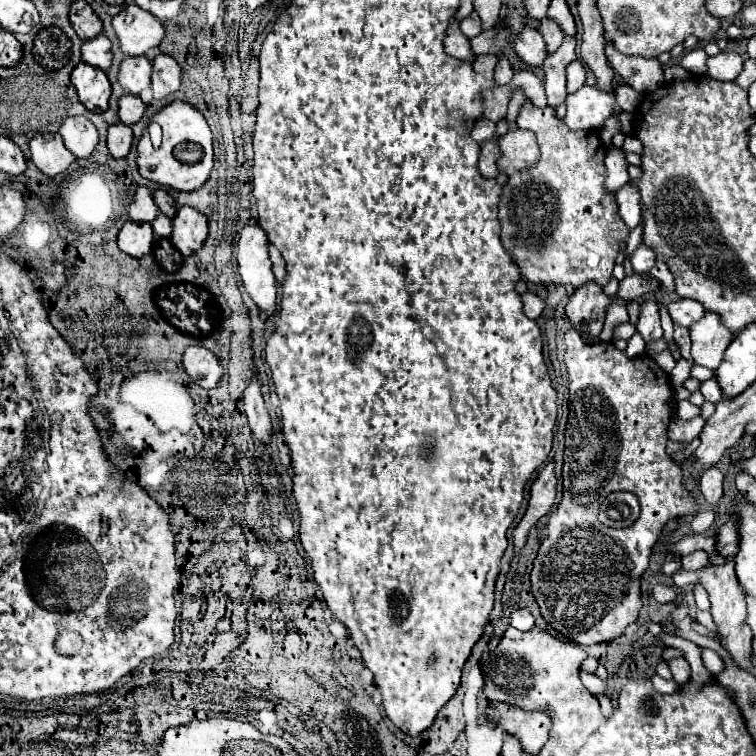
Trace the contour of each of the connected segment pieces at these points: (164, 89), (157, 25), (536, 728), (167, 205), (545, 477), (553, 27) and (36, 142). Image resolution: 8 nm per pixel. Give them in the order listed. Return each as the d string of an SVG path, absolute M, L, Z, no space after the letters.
M156 55L152 59L152 91L154 99L164 99L166 95L180 89L182 67L168 55Z
M136 3L126 5L126 9L114 15L112 27L120 39L122 53L132 57L144 55L150 47L158 47L164 37L164 25Z
M498 703L490 705L484 715L504 733L514 735L528 755L538 755L548 739L550 717L546 713L526 713L514 705Z
M156 189L156 191L152 193L152 197L154 197L154 203L158 205L158 209L160 209L160 213L162 213L162 215L166 215L166 217L170 217L170 219L176 215L174 197L172 197L172 195L168 195L164 189Z
M548 463L536 477L536 481L532 483L532 491L530 491L530 501L528 501L528 509L522 517L522 521L516 525L514 533L512 533L512 541L514 541L514 549L522 549L528 537L528 531L532 529L532 525L544 517L552 505L554 505L554 497L556 497L556 477L554 477L554 463Z
M542 19L542 25L540 25L538 31L542 33L542 37L544 37L544 41L546 41L546 51L548 51L548 55L554 53L554 51L562 45L562 41L564 41L564 31L562 31L560 25L554 23L552 19Z
M58 133L54 135L34 135L30 141L30 157L32 163L48 177L54 177L68 169L68 165L76 159L62 143Z

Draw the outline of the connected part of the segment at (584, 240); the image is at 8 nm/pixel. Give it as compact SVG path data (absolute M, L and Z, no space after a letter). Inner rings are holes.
M524 103L518 113L518 127L528 129L536 135L540 147L540 159L524 171L518 171L508 177L502 185L498 221L502 227L502 245L512 255L514 263L520 267L520 275L528 283L554 283L554 285L572 285L580 287L588 281L606 285L612 277L612 267L616 255L628 239L628 227L618 215L618 205L610 195L604 193L602 183L606 177L604 157L606 147L598 139L596 131L570 131L562 119L554 115L552 107L538 109L532 103Z

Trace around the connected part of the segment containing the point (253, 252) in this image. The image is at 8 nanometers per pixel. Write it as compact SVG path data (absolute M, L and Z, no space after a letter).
M248 223L238 235L238 275L262 317L276 309L276 279L268 257L268 237L258 223Z

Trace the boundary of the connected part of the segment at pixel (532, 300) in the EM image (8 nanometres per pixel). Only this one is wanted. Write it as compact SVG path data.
M526 291L526 293L520 295L520 299L522 299L522 303L524 303L524 315L526 315L526 317L538 319L538 317L542 315L542 311L544 311L544 301L542 301L538 295Z

